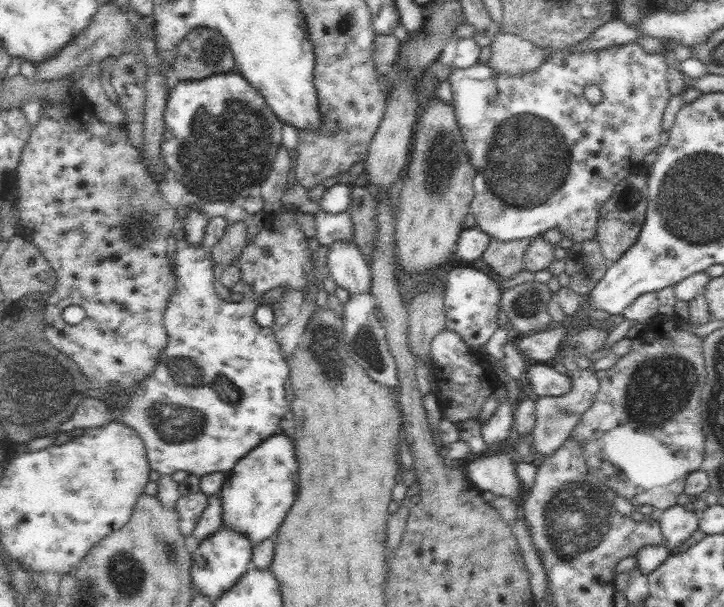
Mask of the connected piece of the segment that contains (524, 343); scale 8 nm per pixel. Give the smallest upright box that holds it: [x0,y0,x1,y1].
[516,325,569,363]

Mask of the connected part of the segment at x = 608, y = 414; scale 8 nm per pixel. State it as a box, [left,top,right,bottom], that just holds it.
[570,318,707,517]

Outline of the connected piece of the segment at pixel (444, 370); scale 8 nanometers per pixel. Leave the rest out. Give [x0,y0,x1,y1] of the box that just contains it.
[431,328,498,425]

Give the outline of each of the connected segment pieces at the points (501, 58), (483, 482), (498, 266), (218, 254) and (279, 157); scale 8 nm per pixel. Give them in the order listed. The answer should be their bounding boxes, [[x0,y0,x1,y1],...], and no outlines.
[[487,30,550,74],[464,453,523,499],[482,236,532,282],[211,220,248,266],[261,144,293,213]]

